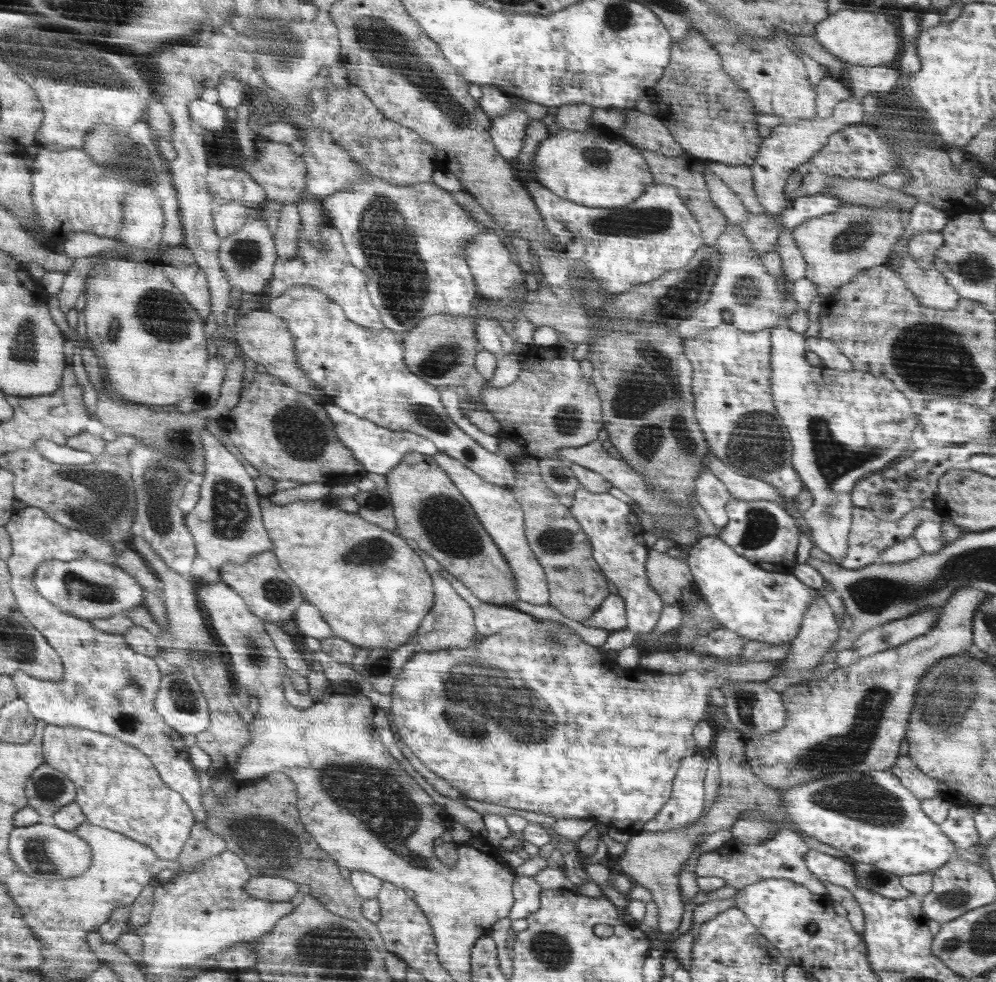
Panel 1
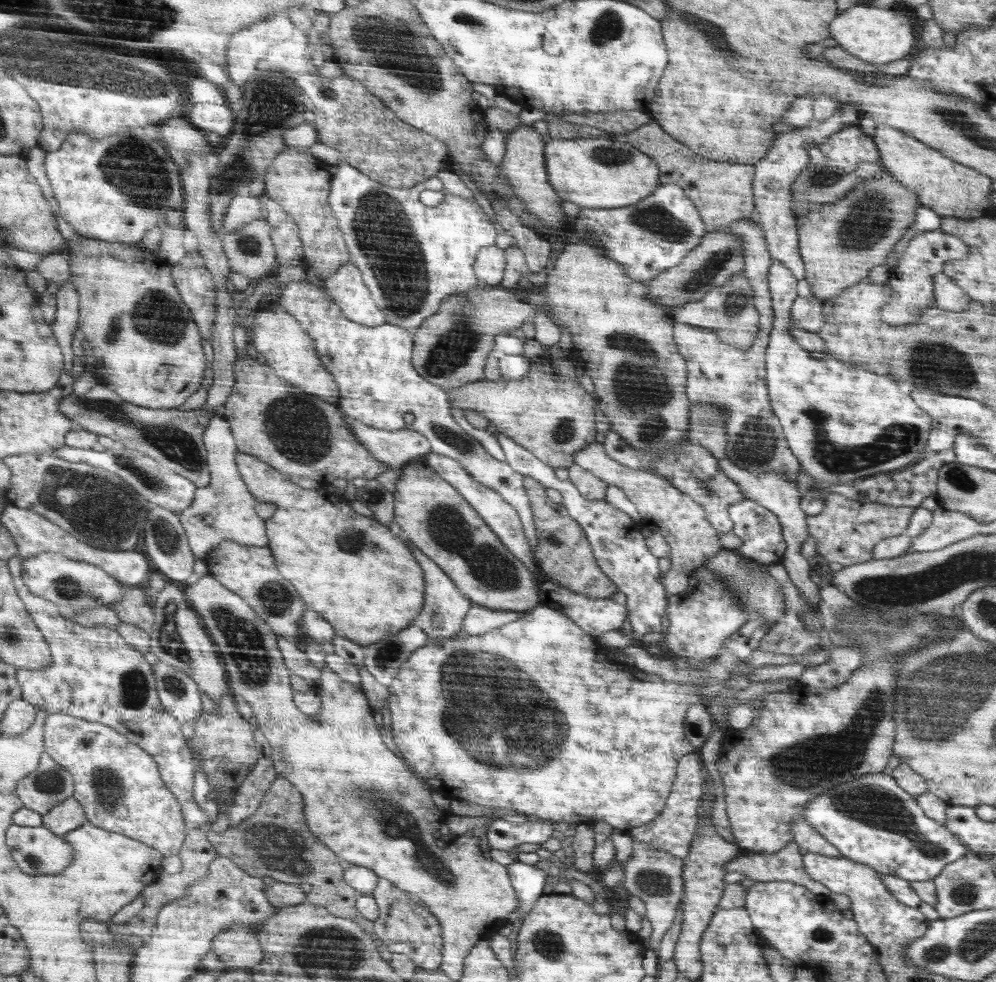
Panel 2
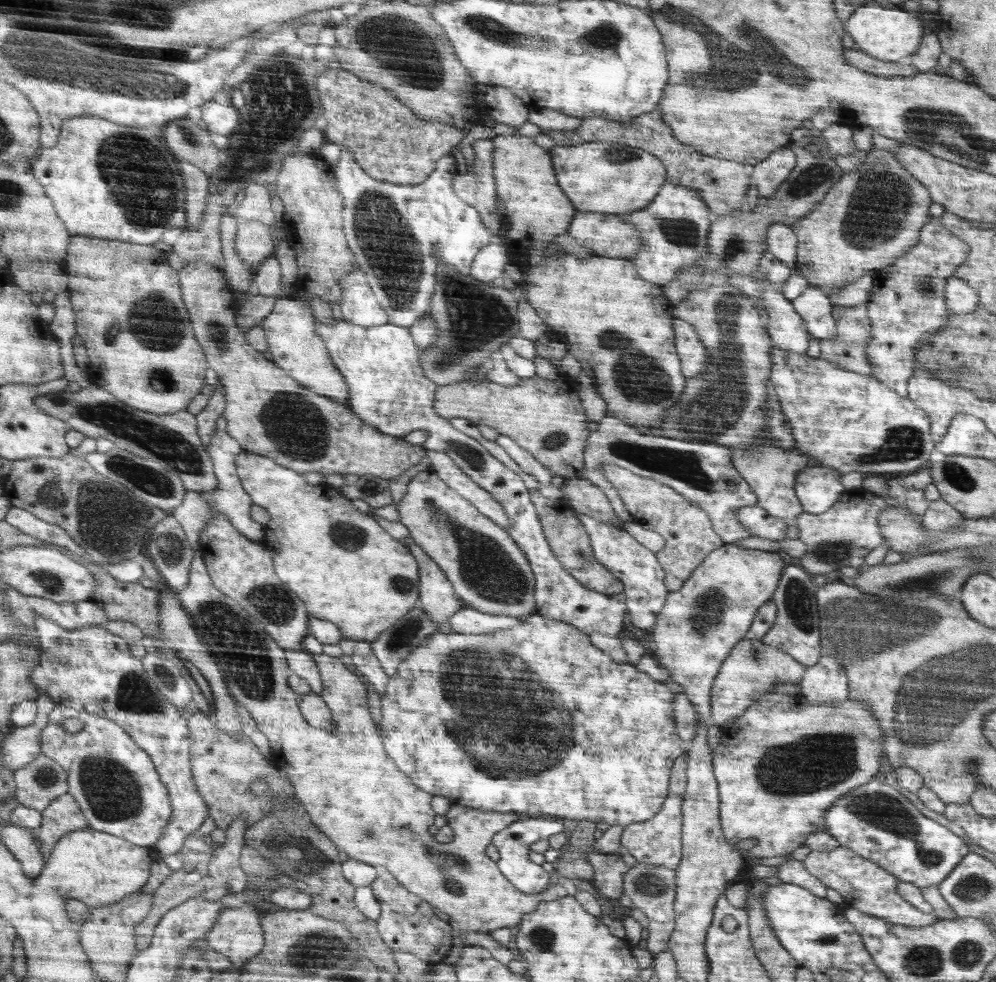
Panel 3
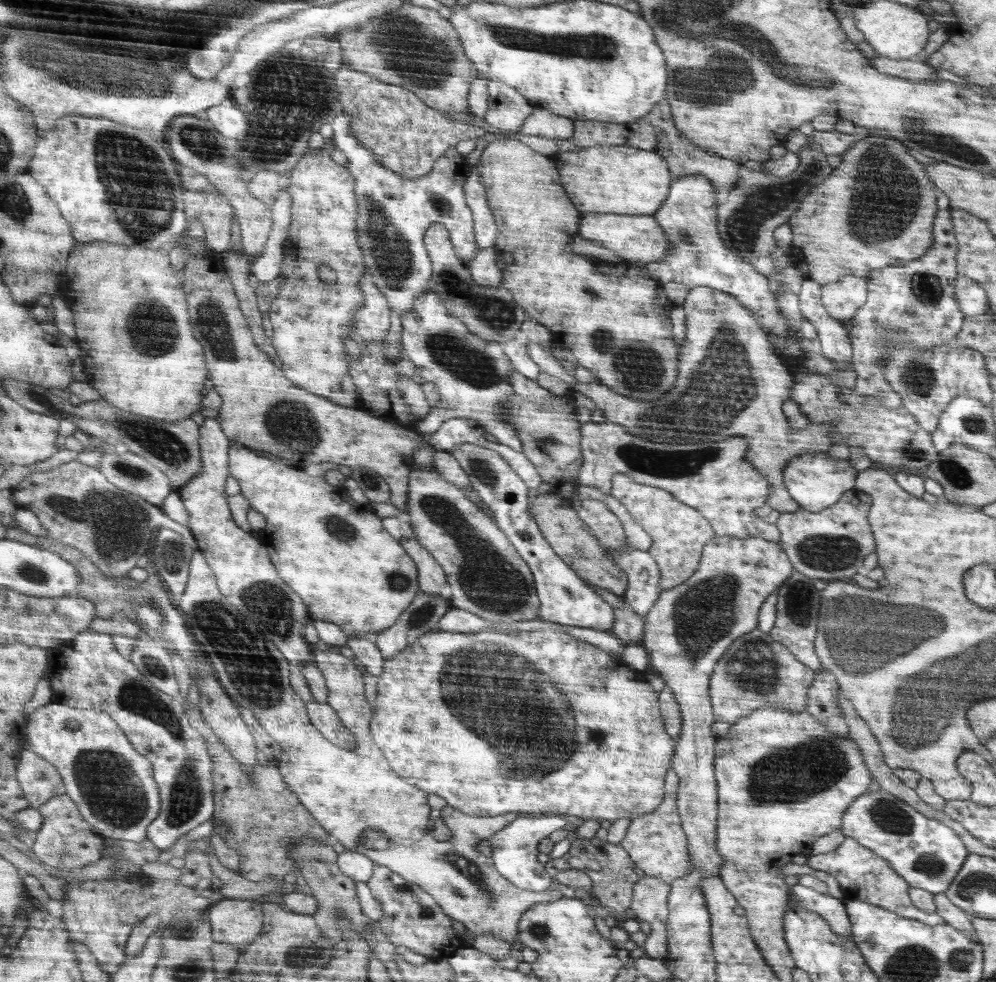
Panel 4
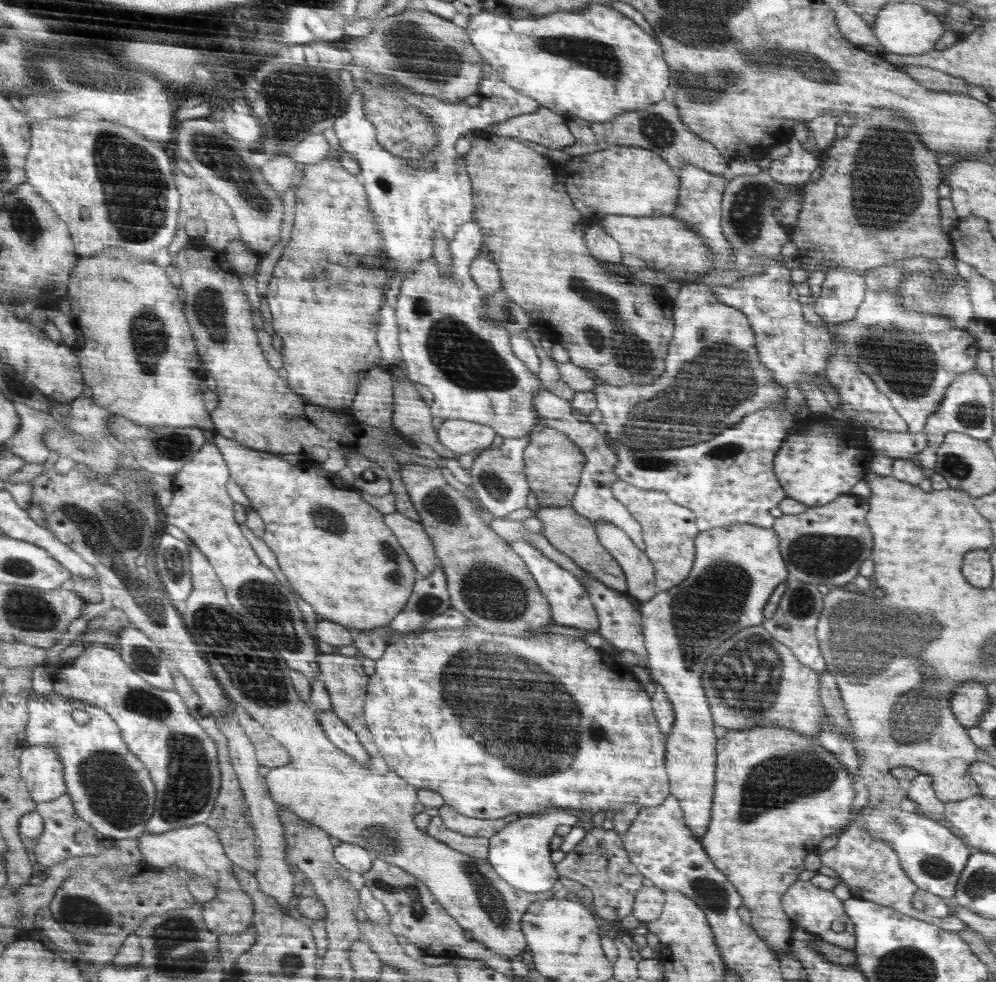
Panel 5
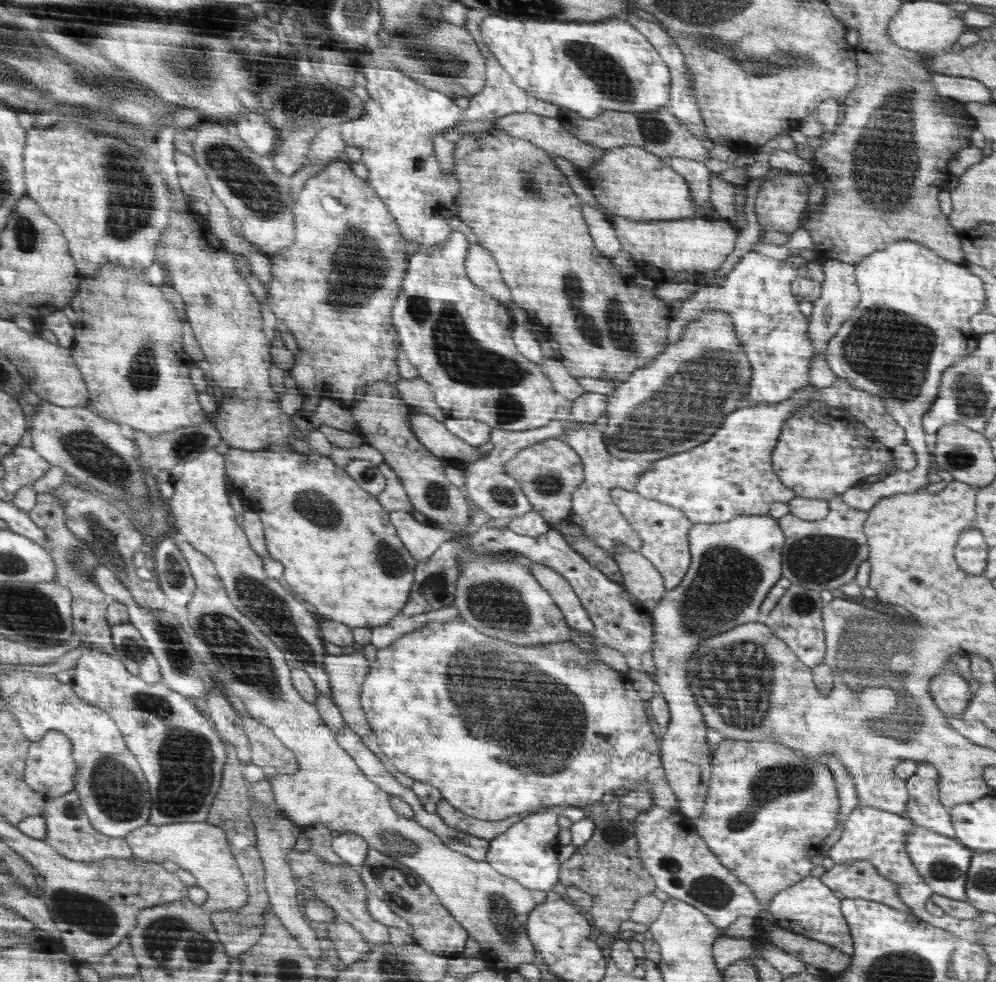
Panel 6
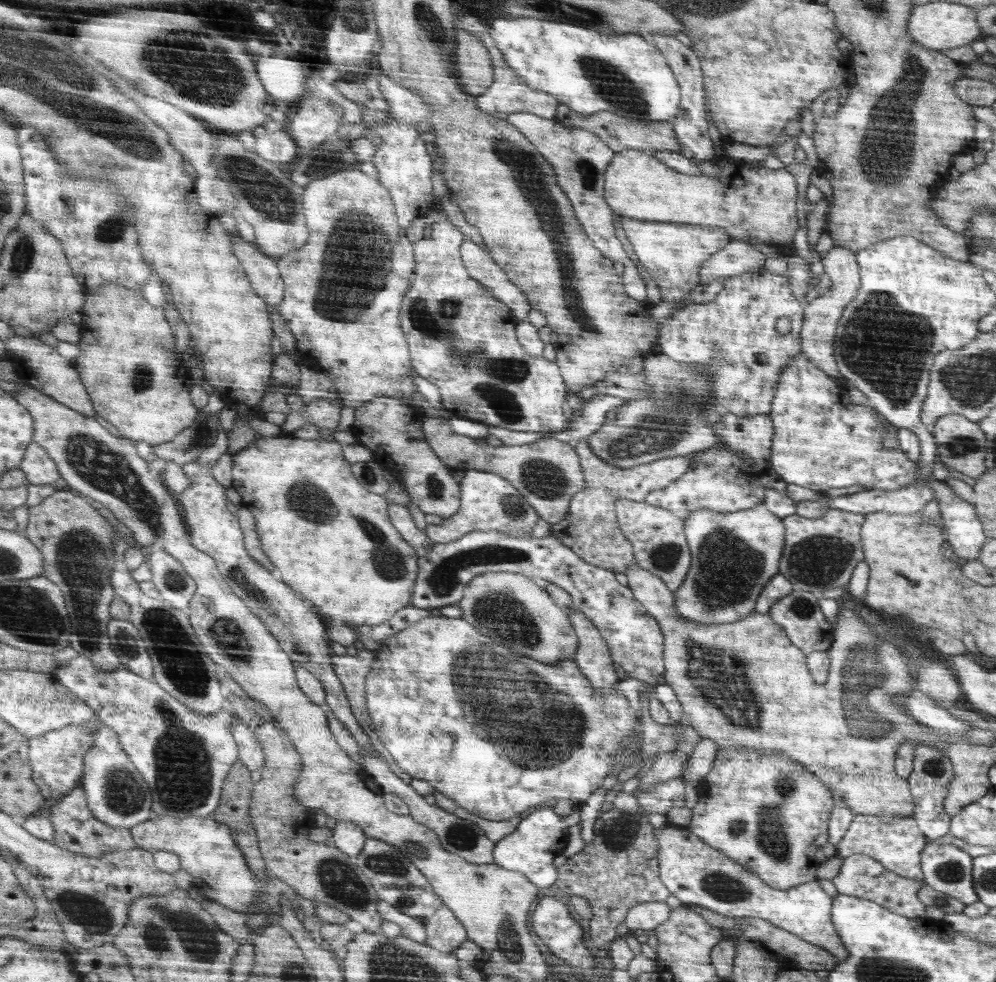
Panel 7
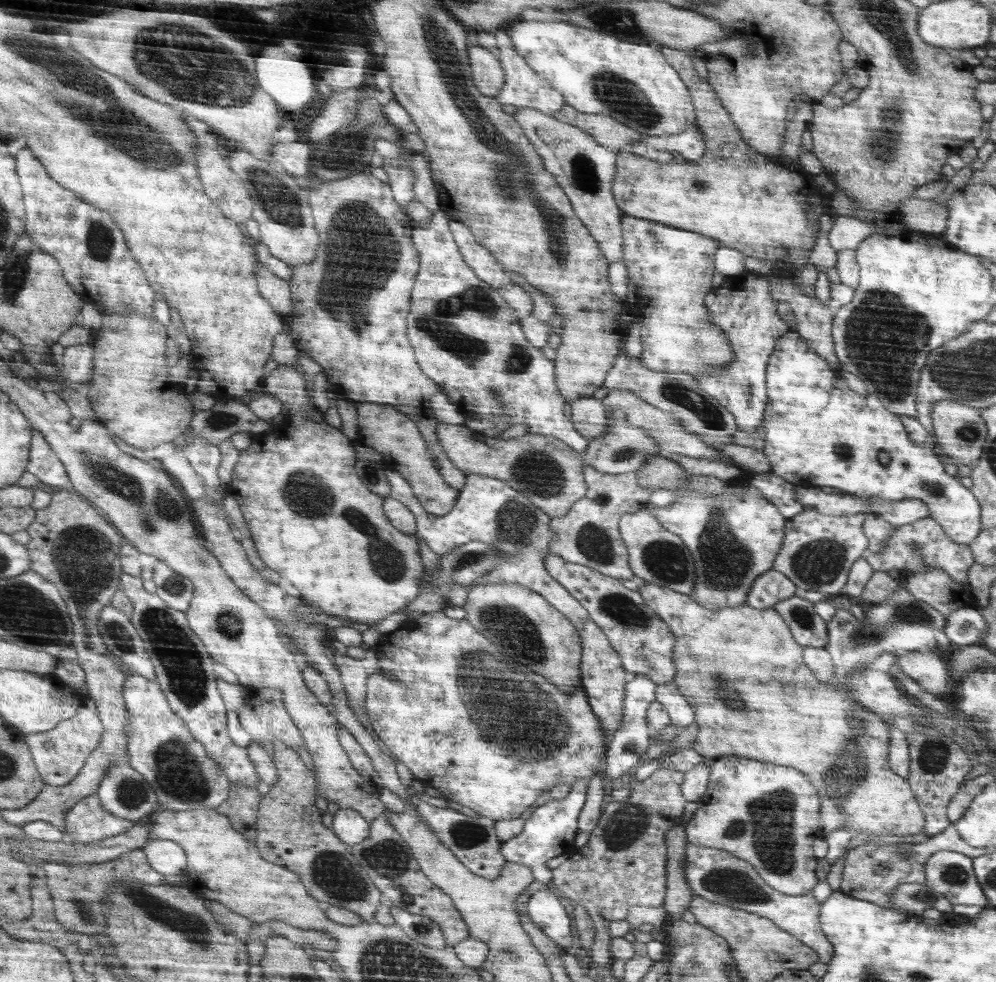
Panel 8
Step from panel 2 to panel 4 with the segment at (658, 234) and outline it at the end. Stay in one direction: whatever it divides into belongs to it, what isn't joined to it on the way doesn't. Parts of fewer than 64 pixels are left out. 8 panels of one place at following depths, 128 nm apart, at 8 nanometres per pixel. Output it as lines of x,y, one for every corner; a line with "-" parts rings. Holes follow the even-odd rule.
683,176
672,182
668,198
653,217
662,227
671,244
671,253
654,262
645,263
644,273
663,285
670,282
685,284
688,288
707,286
734,295
738,302
759,314
762,327
774,335
774,345
784,353
798,356
803,353
798,338
788,328
787,318
781,313
768,277
758,273
741,255
725,246
717,229
721,195
705,176

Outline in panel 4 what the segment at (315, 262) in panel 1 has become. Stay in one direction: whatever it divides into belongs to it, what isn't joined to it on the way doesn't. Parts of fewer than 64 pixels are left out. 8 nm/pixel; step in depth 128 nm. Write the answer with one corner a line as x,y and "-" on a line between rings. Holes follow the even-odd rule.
368,272
361,280
363,303
355,310
354,328
362,340
376,340
374,344
382,344
386,342
390,329
391,310
386,297
375,287

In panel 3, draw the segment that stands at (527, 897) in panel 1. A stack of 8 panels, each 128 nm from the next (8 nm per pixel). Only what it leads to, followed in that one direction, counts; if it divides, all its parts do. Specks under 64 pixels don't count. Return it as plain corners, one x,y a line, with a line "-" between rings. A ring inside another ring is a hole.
527,817
512,822
500,832
496,832
491,844
499,851
500,860
496,862
500,872
513,884
514,887
526,894
542,893
550,888
550,883
554,881
554,875
550,874
542,865
534,864
528,860
530,846
538,840
548,839
552,834
563,832
562,822
554,820
553,817

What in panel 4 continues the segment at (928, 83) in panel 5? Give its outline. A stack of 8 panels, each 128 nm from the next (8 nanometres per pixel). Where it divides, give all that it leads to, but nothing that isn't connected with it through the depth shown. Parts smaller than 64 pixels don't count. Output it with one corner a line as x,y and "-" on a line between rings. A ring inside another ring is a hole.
879,55
870,59
869,62
876,70
898,78
907,78
918,82
940,79
936,75
936,69
923,63
918,58
894,60

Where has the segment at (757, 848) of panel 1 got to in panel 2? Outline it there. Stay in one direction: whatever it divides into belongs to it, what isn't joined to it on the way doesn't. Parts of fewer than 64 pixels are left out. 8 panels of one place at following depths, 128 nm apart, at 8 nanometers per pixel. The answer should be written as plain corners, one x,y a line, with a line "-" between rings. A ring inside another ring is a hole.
792,841
774,854
743,850
738,858
726,862
726,872
742,873
746,879
757,882
794,882
799,886
809,888
814,894
828,896
830,890
806,873
803,856
798,848
797,844

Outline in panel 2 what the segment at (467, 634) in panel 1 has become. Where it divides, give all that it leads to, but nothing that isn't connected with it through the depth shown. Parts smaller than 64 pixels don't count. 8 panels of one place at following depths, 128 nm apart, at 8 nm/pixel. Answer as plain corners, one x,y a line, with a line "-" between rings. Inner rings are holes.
409,541
408,545
422,572
425,573
426,582
425,604
422,606
422,611
418,614
418,618
416,618
418,622
413,622
413,624
427,634
429,642
432,640
447,640
447,638
458,636
458,634
460,636
464,635
463,620
465,620
466,614
470,611
472,606
471,600
462,594
453,579
433,559
428,558
411,541

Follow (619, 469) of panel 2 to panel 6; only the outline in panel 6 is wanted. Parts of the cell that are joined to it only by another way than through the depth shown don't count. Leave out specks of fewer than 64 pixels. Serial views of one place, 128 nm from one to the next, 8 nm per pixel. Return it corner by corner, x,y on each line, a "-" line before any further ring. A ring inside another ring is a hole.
614,488
612,497
621,513
625,515
643,540
642,548
638,553
649,558
664,576
667,591
676,589
684,580
685,574
689,572
689,566
692,563
689,551
689,530
693,528
693,522
690,522
683,510
678,510
678,507
646,498
638,494
636,490

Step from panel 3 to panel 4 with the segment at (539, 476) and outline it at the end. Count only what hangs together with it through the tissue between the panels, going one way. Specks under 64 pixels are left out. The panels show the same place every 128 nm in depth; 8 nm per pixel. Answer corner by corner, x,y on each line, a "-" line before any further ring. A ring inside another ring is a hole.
430,281
430,288
415,300
413,308
401,315
403,354
414,364
418,376
425,382
435,382
440,394
440,401
432,406
415,431
423,436
436,433
451,418
474,419
498,442
521,452
523,448
517,430
507,424
509,412
506,406
516,394
509,385
509,376
514,372
514,367
505,354
503,344
484,341
472,335
462,322
449,314
448,306
431,289
432,285

